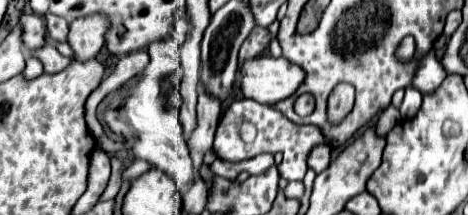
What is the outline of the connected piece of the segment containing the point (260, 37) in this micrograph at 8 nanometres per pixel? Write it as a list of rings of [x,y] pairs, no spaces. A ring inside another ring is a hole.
[[[255,27],[253,29],[253,33],[247,37],[247,41],[241,45],[241,51],[239,51],[237,79],[241,77],[241,63],[245,63],[245,59],[259,57],[269,47],[269,41],[271,41],[271,35],[269,35],[269,31],[265,27]]]

